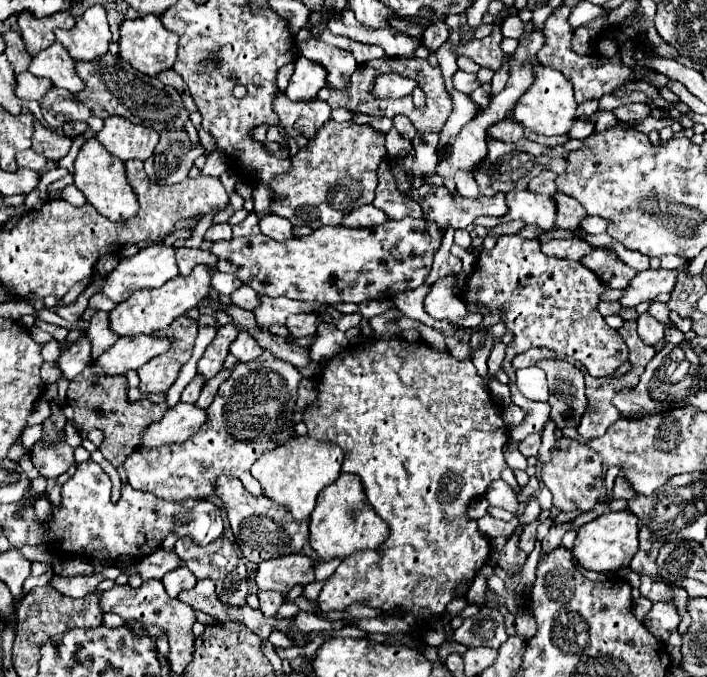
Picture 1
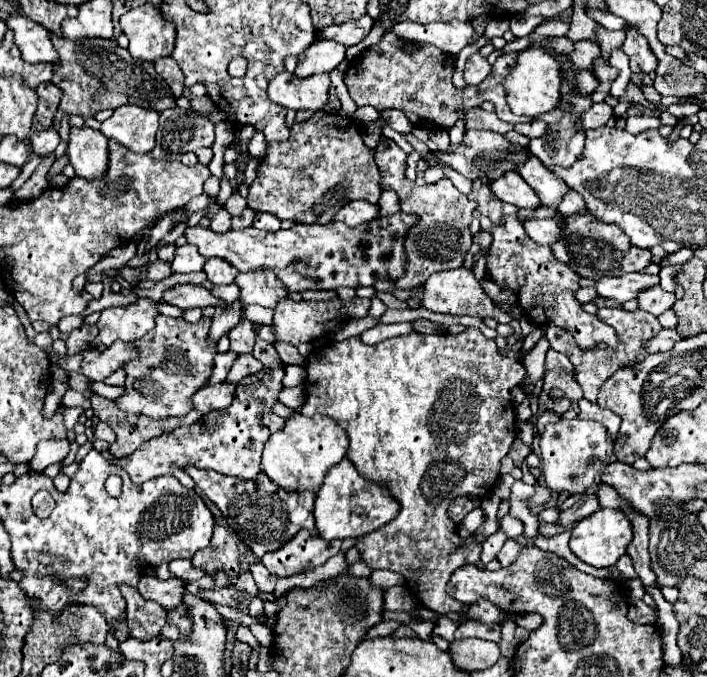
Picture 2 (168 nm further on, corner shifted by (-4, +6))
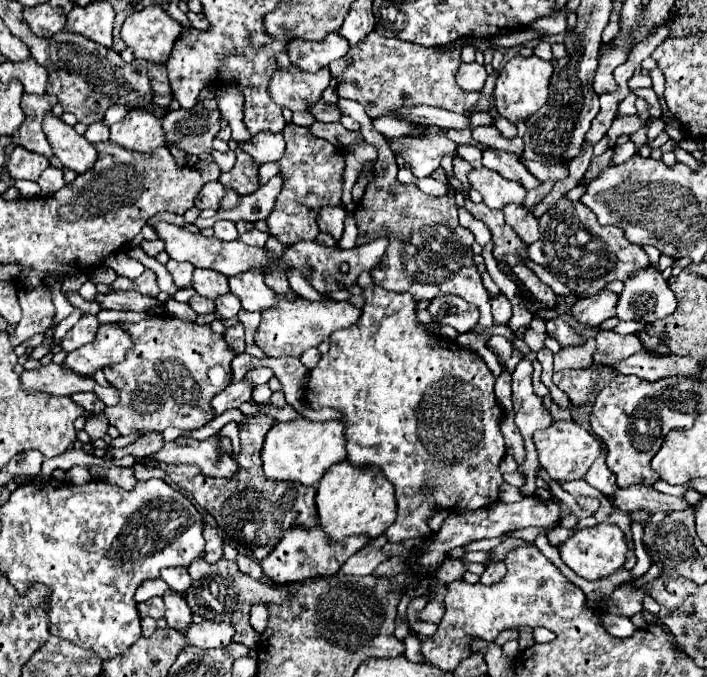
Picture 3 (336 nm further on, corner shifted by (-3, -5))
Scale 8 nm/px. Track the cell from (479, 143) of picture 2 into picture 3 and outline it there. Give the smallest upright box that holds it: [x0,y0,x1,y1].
[391,136,459,178]

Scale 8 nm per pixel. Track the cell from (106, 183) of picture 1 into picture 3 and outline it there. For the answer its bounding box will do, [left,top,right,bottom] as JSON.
[43,114,97,174]

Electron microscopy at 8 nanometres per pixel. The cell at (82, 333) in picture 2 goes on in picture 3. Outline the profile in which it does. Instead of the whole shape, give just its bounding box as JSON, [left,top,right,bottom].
[61,314,99,352]

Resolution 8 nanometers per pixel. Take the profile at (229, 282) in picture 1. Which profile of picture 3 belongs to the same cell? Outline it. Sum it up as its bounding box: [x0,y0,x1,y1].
[191,268,229,300]

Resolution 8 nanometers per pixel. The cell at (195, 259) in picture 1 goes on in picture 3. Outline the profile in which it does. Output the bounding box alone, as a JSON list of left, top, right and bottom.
[165,260,195,288]

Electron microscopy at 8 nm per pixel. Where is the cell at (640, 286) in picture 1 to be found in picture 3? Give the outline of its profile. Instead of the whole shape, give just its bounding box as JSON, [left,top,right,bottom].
[573,290,619,326]

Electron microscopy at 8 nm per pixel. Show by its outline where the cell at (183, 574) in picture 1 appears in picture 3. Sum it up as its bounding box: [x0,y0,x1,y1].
[161,568,191,592]

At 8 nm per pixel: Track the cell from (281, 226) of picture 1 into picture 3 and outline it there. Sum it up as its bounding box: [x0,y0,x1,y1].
[239,228,271,246]

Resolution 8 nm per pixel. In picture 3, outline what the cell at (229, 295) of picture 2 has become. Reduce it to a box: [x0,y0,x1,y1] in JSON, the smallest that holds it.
[189,294,215,314]

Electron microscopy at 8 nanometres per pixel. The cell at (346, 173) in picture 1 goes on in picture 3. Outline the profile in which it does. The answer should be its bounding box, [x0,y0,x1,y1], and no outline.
[265,124,345,246]

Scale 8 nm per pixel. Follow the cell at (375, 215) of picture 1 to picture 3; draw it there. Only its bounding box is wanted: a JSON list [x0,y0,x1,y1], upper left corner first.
[317,206,347,242]

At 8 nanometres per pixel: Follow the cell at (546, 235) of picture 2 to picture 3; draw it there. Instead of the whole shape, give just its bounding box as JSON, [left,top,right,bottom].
[503,204,539,244]

